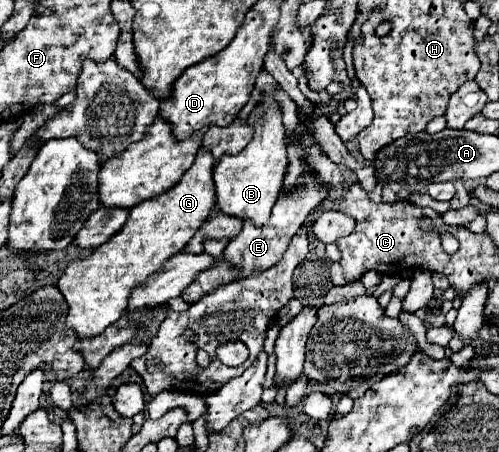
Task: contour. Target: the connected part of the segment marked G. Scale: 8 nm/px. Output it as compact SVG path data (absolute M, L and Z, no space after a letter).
M200 150L192 168L178 184L156 198L134 206L120 232L92 250L88 258L74 260L66 266L58 280L58 290L68 302L66 326L74 330L80 340L100 336L110 324L114 324L126 312L132 290L146 284L146 280L156 274L168 258L178 254L178 250L184 250L214 208L212 168L212 154L208 150Z

